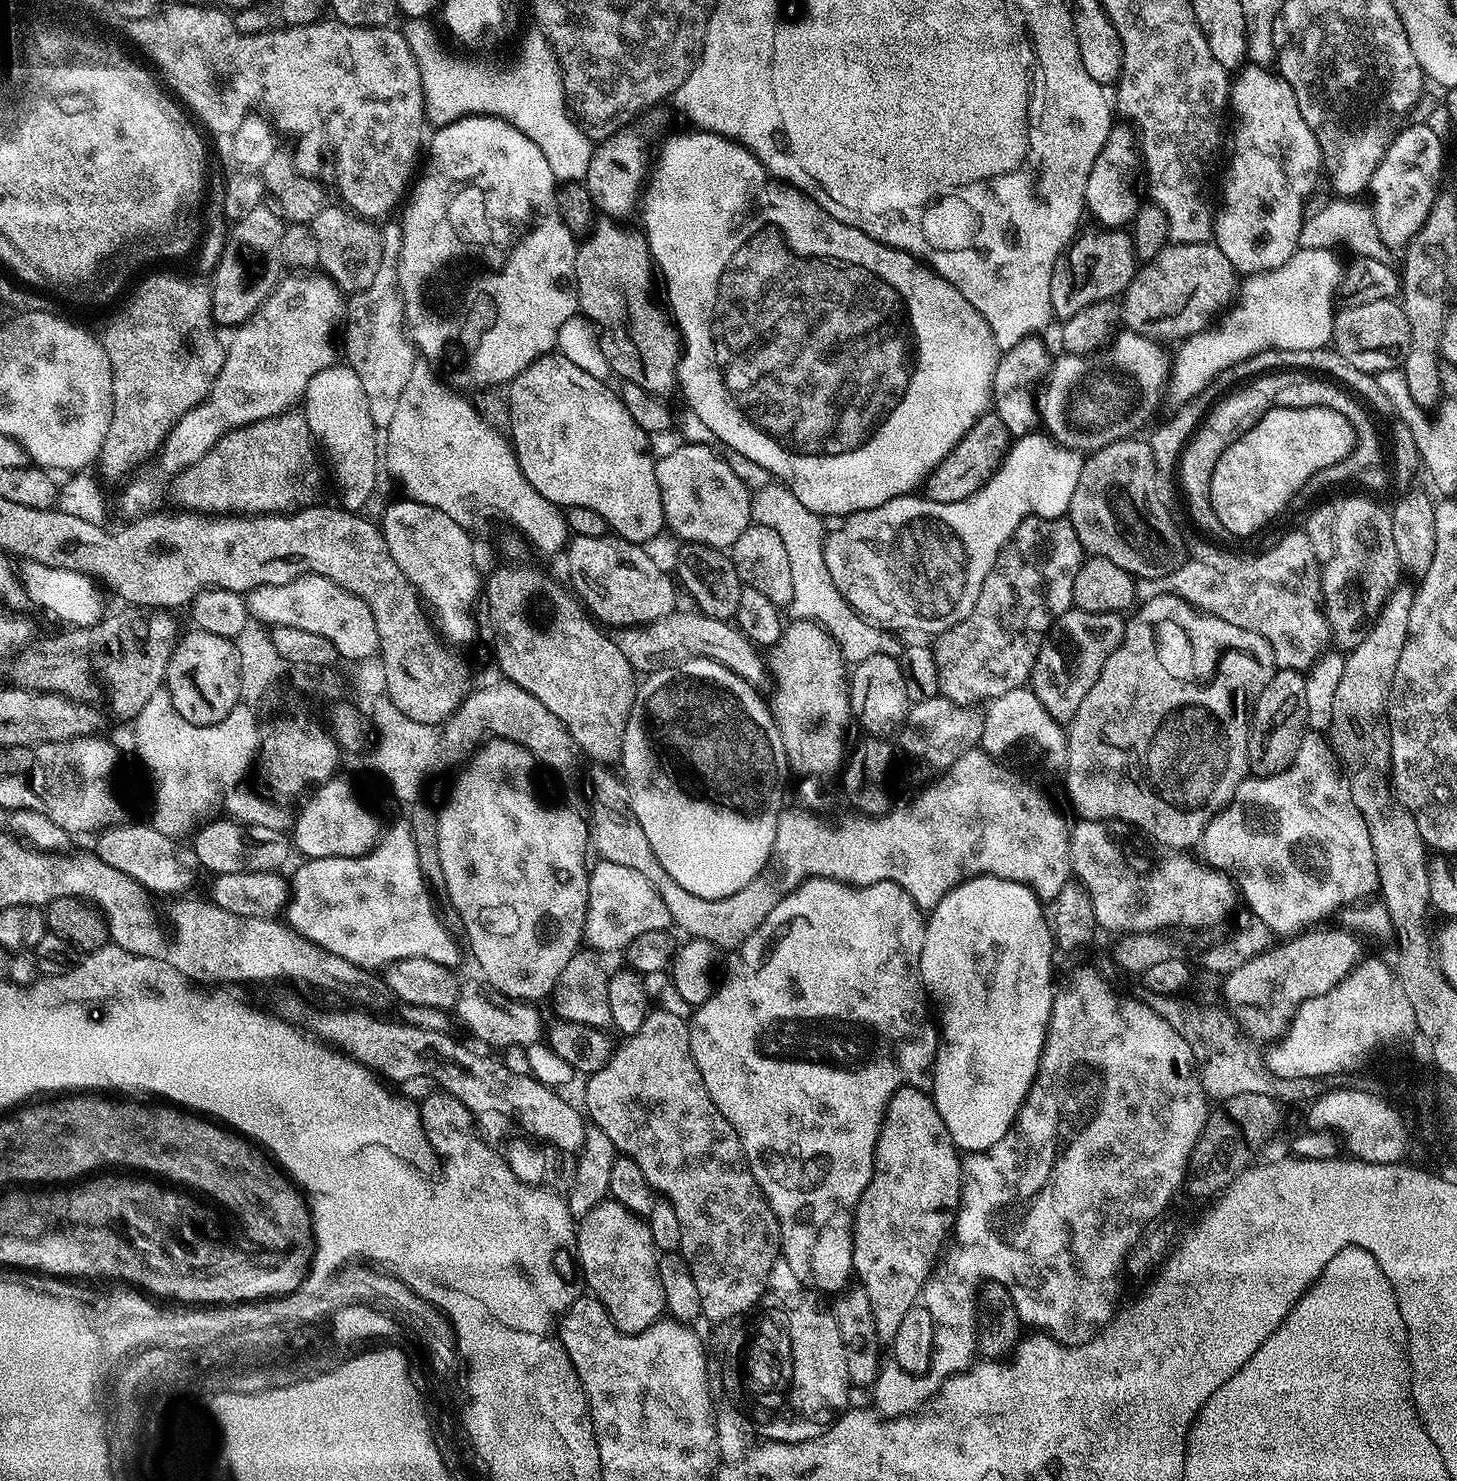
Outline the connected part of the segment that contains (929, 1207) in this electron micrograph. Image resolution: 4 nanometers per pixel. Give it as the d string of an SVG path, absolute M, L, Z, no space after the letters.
M916 1086L899 1088L888 1103L888 1109L884 1112L884 1124L880 1127L878 1142L876 1143L876 1157L872 1163L872 1177L862 1194L862 1198L856 1207L856 1215L852 1217L852 1270L859 1287L866 1290L870 1298L870 1310L874 1310L874 1326L876 1327L876 1338L880 1342L890 1342L901 1325L902 1318L906 1315L906 1310L914 1306L921 1299L924 1291L924 1283L932 1275L932 1269L936 1267L942 1256L942 1249L945 1247L944 1239L949 1239L956 1223L956 1212L960 1209L960 1182L962 1179L962 1156L956 1144L950 1138L950 1130L946 1130L946 1122L936 1109L931 1095L927 1091Z

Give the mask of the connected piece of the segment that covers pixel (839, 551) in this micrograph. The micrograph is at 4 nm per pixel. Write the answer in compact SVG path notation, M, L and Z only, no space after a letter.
M1043 431L1030 432L1009 447L1000 469L962 502L943 504L909 494L890 498L865 512L851 513L837 532L829 531L823 537L825 570L852 610L873 625L884 630L942 633L974 610L978 590L982 590L996 555L1027 516L1059 520L1067 513L1074 486L1078 486L1081 463L1081 453L1064 448Z

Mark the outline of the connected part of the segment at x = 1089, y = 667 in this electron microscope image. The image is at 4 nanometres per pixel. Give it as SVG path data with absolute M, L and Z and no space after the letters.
M1069 610L1053 620L1032 664L1030 689L1038 702L1059 722L1071 722L1082 706L1082 698L1090 694L1090 686L1098 682L1106 658L1120 645L1126 620L1119 612L1081 612Z

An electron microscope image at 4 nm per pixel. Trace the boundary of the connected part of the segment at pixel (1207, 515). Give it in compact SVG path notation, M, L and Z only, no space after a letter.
M1224 394L1209 408L1200 425L1196 427L1196 433L1188 439L1178 465L1180 488L1184 491L1185 502L1188 503L1188 516L1202 531L1209 532L1212 536L1221 535L1222 529L1218 514L1214 514L1214 506L1210 502L1210 482L1218 458L1222 458L1222 454L1232 445L1230 438L1237 436L1230 436L1230 398Z

